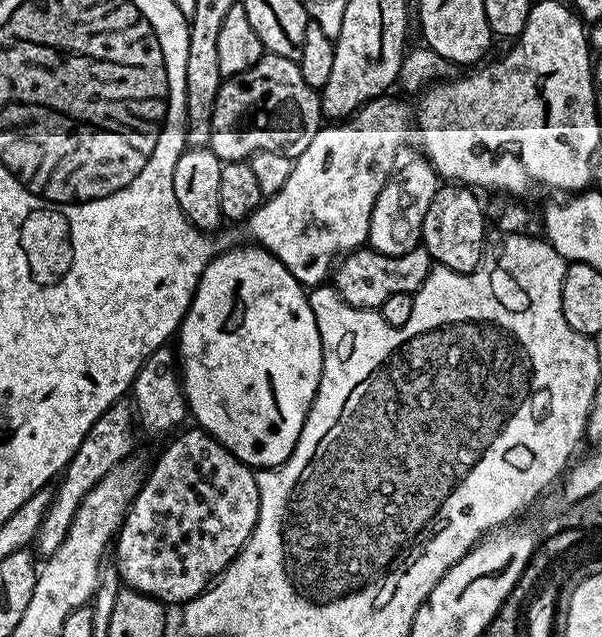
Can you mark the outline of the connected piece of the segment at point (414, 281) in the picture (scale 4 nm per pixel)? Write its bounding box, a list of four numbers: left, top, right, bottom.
[331,245,434,310]

